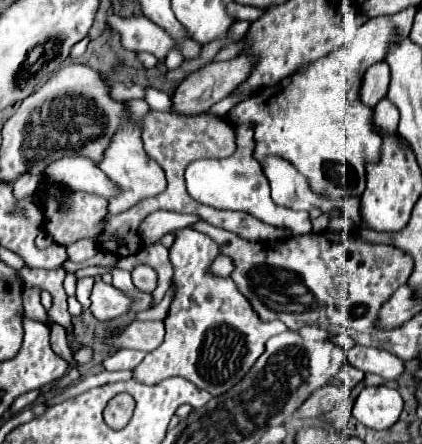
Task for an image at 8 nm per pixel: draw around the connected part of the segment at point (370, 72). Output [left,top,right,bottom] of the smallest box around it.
[359,61,389,107]

